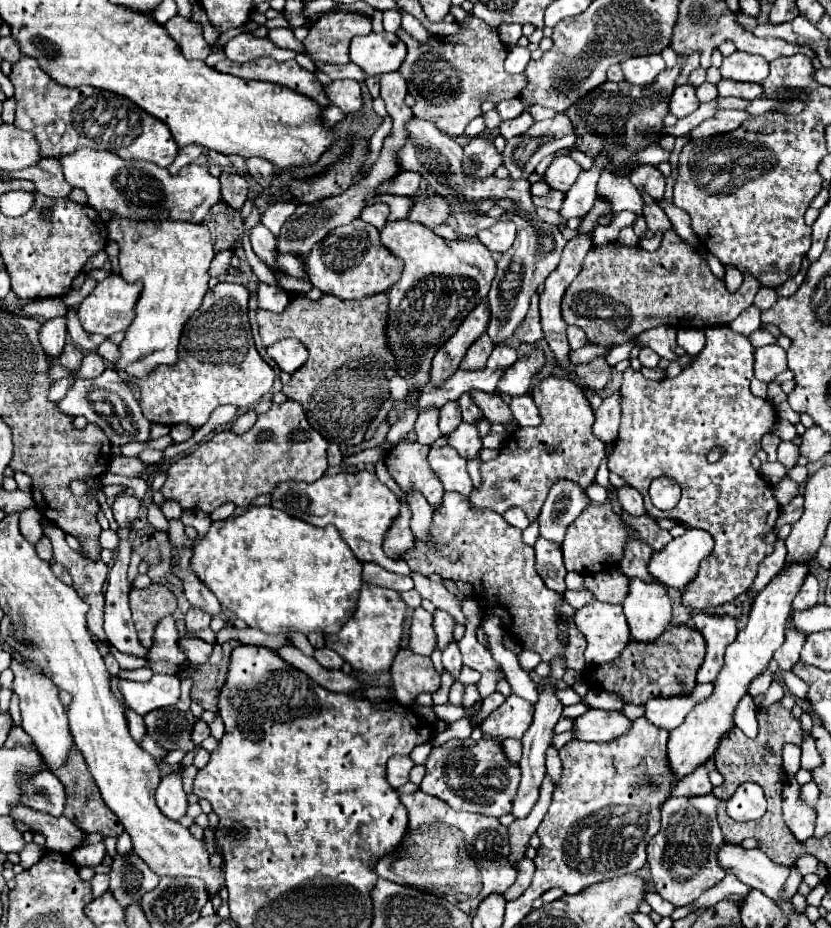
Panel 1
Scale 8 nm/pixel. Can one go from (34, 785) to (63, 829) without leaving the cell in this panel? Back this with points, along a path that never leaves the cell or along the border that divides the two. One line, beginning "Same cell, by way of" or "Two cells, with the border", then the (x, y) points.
Two cells, with the border (19, 803), (22, 803), (24, 806), (29, 806), (30, 808), (34, 808), (34, 810), (47, 812), (48, 814), (51, 814), (55, 817), (63, 815)

